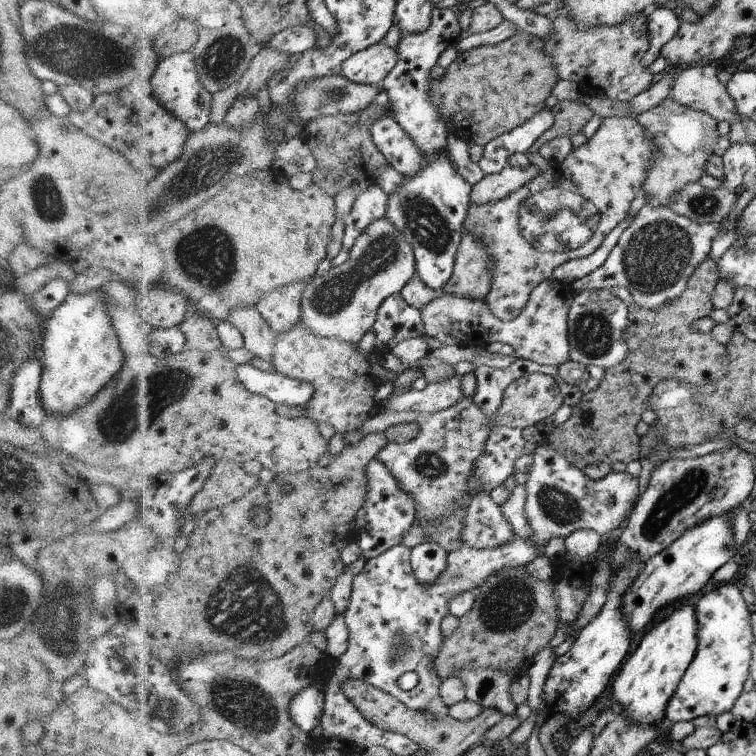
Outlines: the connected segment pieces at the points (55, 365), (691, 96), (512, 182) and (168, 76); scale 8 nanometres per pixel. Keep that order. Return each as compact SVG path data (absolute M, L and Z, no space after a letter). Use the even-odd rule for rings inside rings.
M101 286L88 294L76 294L76 296L69 294L45 322L40 348L43 367L38 396L46 416L52 416L52 414L68 416L76 412L80 406L86 406L88 402L94 400L100 388L104 388L106 382L122 368L126 356L120 348L118 334L114 332L113 318L110 318L110 314L106 314L104 300L107 293Z
M709 63L681 68L669 97L688 108L709 112L718 122L724 120L731 125L741 121L733 97L717 75Z
M509 164L504 170L496 174L486 175L480 182L473 186L470 192L470 205L490 204L498 202L506 196L510 196L514 191L522 188L524 184L531 184L533 178L540 172L536 165L530 165L528 168L512 168Z
M192 49L164 58L151 79L148 89L160 100L162 106L166 106L176 118L180 118L182 122L188 124L190 133L204 130L212 123L215 94L212 94L202 84L196 54L192 52Z

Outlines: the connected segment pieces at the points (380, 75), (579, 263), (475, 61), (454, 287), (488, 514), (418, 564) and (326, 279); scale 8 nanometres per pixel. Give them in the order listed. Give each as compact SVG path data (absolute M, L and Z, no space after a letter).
M386 42L378 43L346 60L342 74L360 84L382 85L399 58L396 49Z
M628 213L626 218L604 238L604 241L595 252L584 258L576 258L569 262L564 262L564 264L554 268L552 272L553 278L570 286L575 280L590 274L602 266L612 248L618 242L622 232L628 228L632 221L633 219Z
M520 31L498 44L486 44L459 53L458 58L446 68L441 80L434 78L429 83L430 102L440 108L442 122L451 123L452 132L464 141L473 142L484 148L494 138L505 135L506 132L513 131L514 128L532 120L538 112L547 108L545 101L560 80L554 68L554 60L546 56L543 44L541 38Z
M464 232L460 247L458 248L456 266L453 267L453 275L446 282L446 286L439 292L446 294L456 294L456 296L464 296L464 298L485 298L490 292L490 270L492 270L492 262L490 262L490 254L484 249L484 244L480 240L476 240L472 234Z
M490 492L473 496L464 524L466 528L462 530L462 544L472 549L498 548L517 537L500 505L492 500Z
M426 541L410 550L409 562L416 580L432 586L446 570L447 552L439 544Z
M384 217L376 220L368 230L358 238L350 251L350 258L343 264L330 269L323 276L316 276L304 293L303 320L312 328L316 337L332 339L340 337L349 343L359 343L366 334L375 328L382 304L390 295L400 293L405 284L417 272L416 254L405 235Z

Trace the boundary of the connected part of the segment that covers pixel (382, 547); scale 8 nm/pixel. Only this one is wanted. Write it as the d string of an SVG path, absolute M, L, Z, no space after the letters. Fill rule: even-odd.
M380 459L372 460L368 466L368 502L360 510L355 526L358 530L356 540L362 546L365 558L376 558L394 545L402 545L404 531L412 526L415 513L414 500L400 490L386 464Z

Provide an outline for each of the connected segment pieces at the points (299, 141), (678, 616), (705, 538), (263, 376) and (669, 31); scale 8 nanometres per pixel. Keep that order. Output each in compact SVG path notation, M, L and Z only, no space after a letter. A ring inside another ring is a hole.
M294 136L278 147L272 169L292 178L296 174L310 173L315 167L316 160L304 138Z
M684 604L668 618L644 632L638 647L622 664L612 684L613 701L622 708L622 714L636 724L658 725L666 719L666 708L677 691L678 683L693 662L698 648L697 609Z
M730 509L696 524L694 528L688 528L678 540L643 564L634 584L622 596L622 612L633 636L644 630L658 611L667 606L670 608L672 603L680 602L683 598L699 596L703 588L708 587L712 574L728 560L732 561L738 548L732 532L732 512L733 509Z
M251 364L240 365L238 376L254 394L268 396L280 404L304 406L312 402L312 398L318 392L312 382L294 379L278 370L266 372Z
M664 6L653 8L647 24L648 50L642 57L642 66L650 66L656 58L661 56L665 44L678 34L681 23L681 18L672 9L664 8Z

